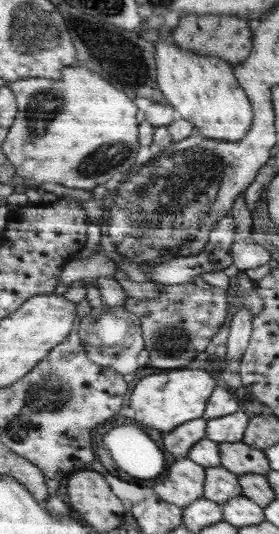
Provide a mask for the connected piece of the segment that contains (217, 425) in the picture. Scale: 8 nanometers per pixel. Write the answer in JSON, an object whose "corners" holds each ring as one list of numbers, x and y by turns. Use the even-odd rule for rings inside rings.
{"corners":[[238,411,226,417,207,419,205,437,216,443,241,441,246,434,249,422,250,419,243,411]]}

